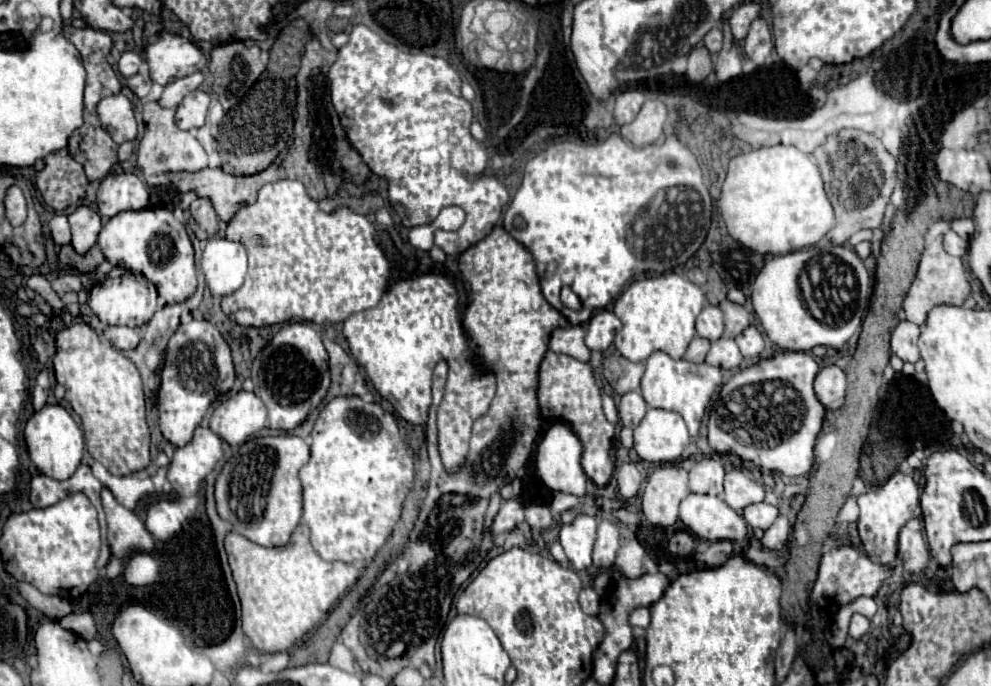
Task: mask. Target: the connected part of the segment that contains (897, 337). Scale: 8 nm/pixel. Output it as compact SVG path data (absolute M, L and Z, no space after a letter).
M901 321L891 335L891 351L899 359L903 359L907 363L915 363L919 359L917 337L919 337L919 325L915 325L911 321Z

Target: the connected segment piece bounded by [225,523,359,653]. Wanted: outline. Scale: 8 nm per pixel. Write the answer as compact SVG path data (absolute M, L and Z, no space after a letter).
M301 523L295 533L291 535L291 541L285 547L261 547L243 535L231 531L225 537L225 551L229 555L229 565L233 571L233 579L237 583L239 599L241 599L241 611L243 611L243 633L251 639L253 647L265 653L277 653L293 647L307 631L311 631L315 625L319 625L329 609L337 603L337 599L347 593L355 581L359 579L359 571L353 565L347 563L327 563L323 561L315 549L309 543L309 527Z

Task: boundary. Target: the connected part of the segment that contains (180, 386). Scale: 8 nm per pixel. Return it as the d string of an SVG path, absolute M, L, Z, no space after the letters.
M193 319L187 325L179 325L165 349L165 365L161 371L159 427L163 437L175 447L185 447L211 403L225 395L233 383L235 367L231 351L217 327L205 319Z

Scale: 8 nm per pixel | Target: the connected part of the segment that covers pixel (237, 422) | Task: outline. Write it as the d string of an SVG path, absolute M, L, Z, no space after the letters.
M239 391L213 411L209 427L229 445L241 445L251 435L269 427L267 407L255 393Z

